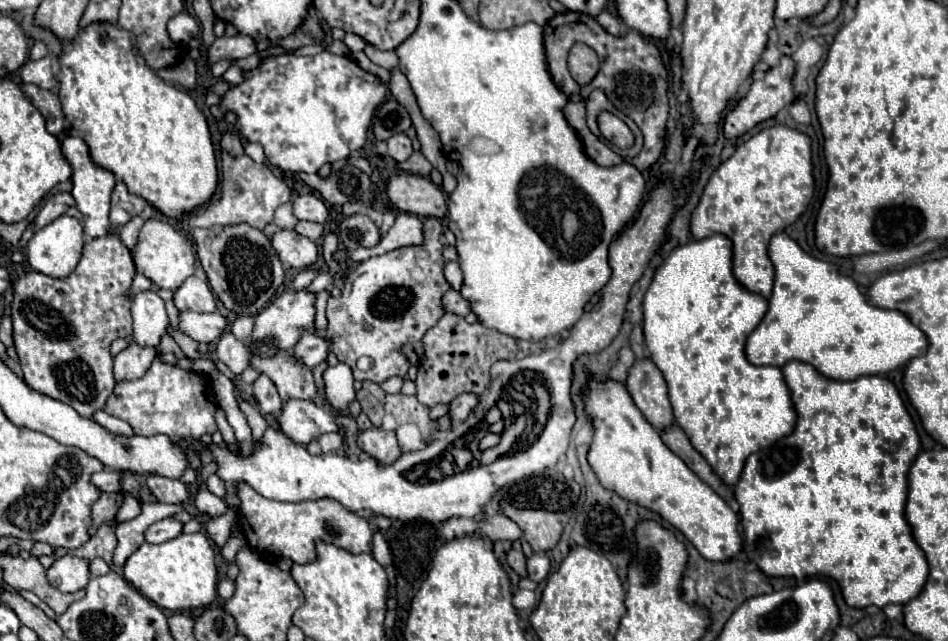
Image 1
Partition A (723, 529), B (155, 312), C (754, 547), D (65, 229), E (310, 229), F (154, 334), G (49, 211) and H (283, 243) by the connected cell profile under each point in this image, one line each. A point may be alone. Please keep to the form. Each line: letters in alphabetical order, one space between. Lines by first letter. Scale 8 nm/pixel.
A
B F
C
D
E
G
H

